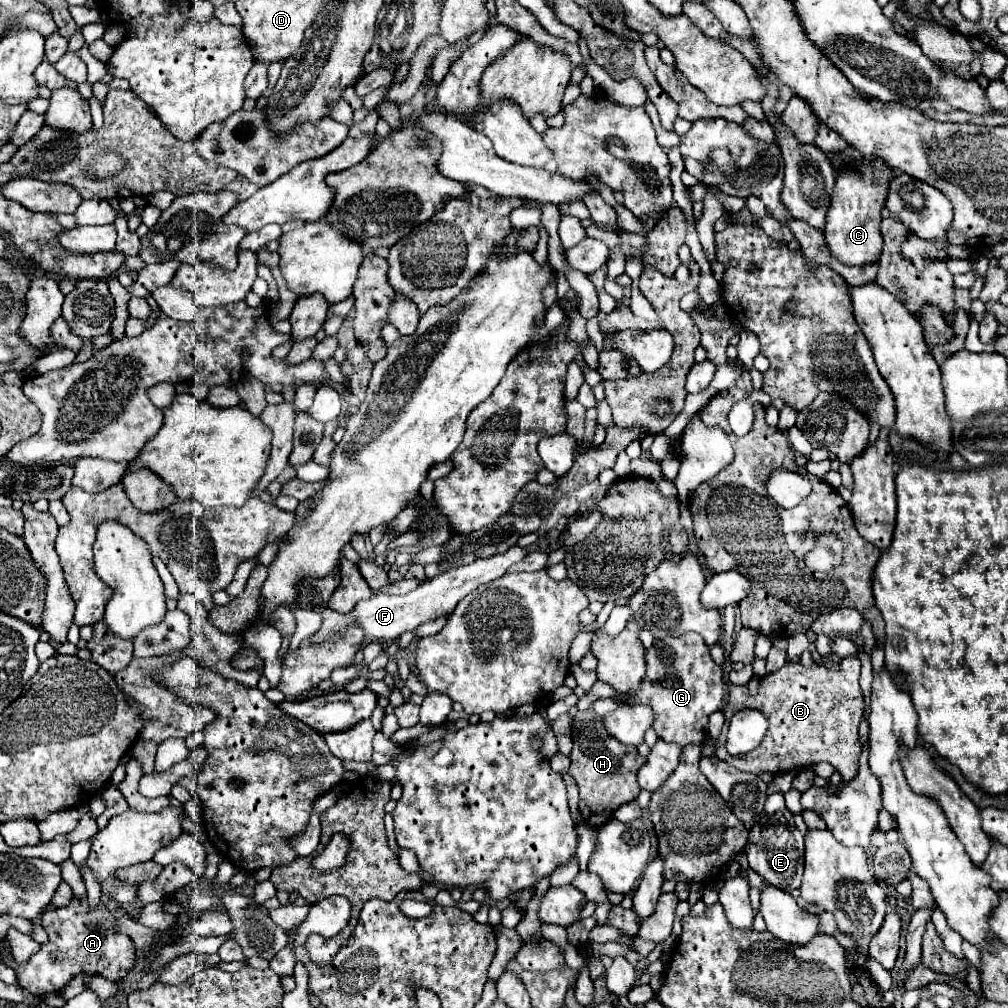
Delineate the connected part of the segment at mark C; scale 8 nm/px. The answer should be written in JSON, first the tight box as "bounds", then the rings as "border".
{"bounds":[824,161,892,267],"border":[[[860,161],[860,173],[844,169],[836,177],[836,187],[832,191],[832,203],[826,215],[824,237],[826,245],[840,263],[848,267],[866,267],[870,263],[878,263],[882,255],[882,233],[880,233],[880,209],[884,207],[888,181],[892,177],[892,169],[884,161]]]}

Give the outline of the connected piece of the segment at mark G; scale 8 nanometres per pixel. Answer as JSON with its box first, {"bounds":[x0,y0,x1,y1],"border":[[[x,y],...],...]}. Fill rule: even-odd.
{"bounds":[626,633,728,747],"border":[[[696,633],[680,637],[664,637],[646,651],[648,671],[638,691],[626,693],[628,703],[644,703],[654,711],[654,731],[664,741],[674,741],[680,747],[690,743],[702,745],[708,737],[708,715],[722,709],[728,685],[722,667],[712,661],[708,645]]]}

